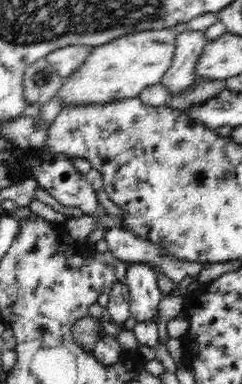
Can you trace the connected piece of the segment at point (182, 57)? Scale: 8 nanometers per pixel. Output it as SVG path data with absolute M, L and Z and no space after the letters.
M186 30L177 35L171 67L161 81L170 95L191 89L199 81L195 70L208 43L205 32Z

